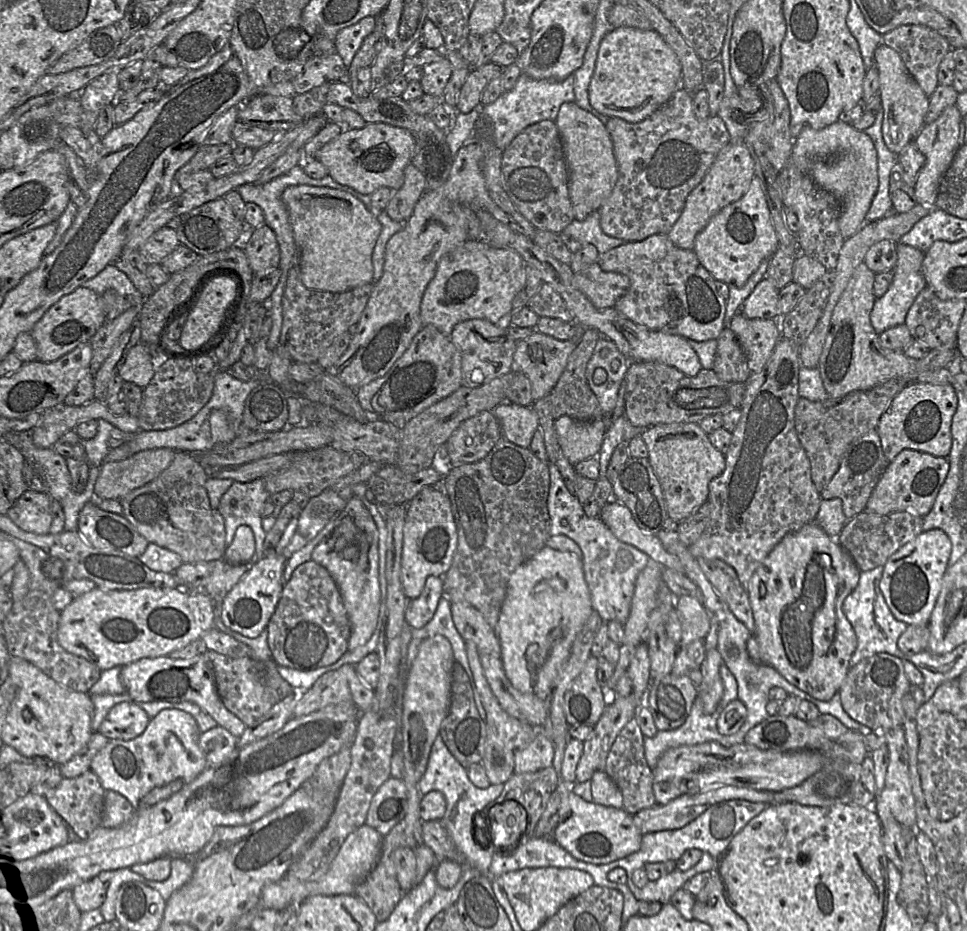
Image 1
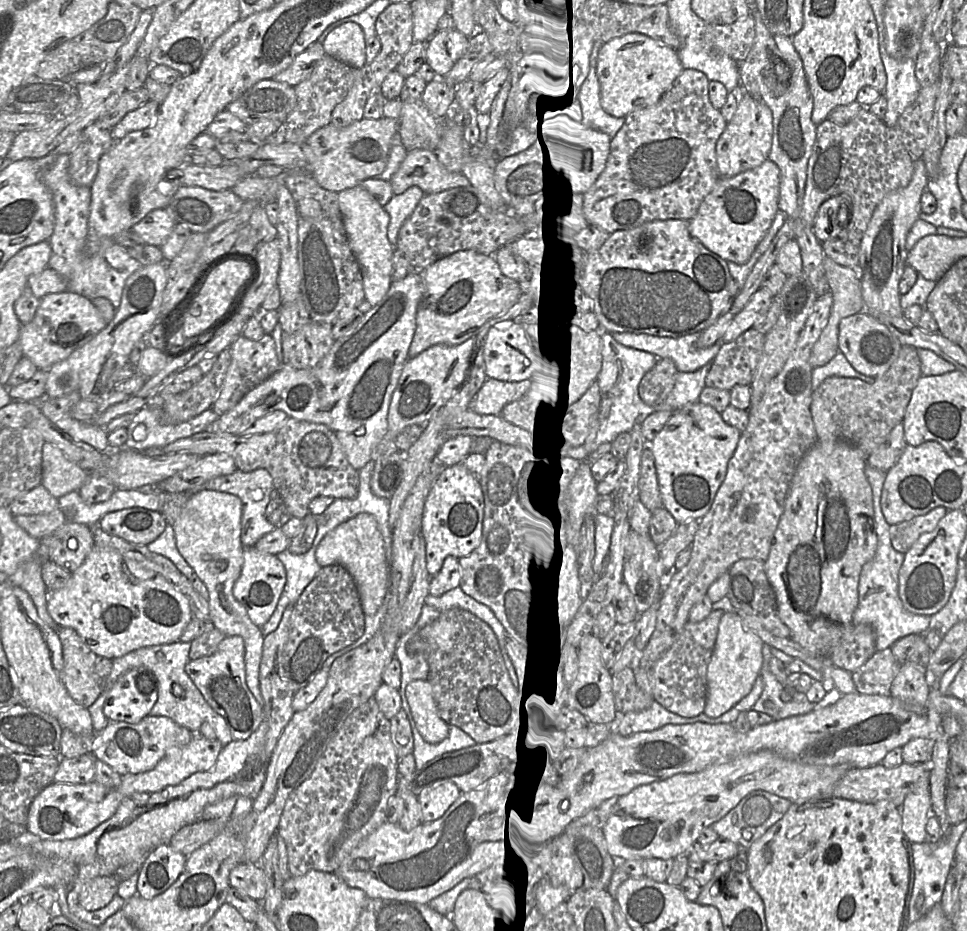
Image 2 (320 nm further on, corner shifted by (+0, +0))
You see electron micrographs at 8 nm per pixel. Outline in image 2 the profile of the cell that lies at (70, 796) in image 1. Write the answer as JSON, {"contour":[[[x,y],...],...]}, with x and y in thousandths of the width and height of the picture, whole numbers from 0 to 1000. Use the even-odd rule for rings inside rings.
{"contour":[[[95,809],[78,814],[63,814],[55,841],[90,842],[97,839],[99,816]]]}

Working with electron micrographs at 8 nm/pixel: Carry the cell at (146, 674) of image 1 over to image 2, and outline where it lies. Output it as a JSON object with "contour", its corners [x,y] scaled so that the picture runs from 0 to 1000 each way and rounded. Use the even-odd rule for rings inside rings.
{"contour":[[[234,683],[217,705],[196,709],[191,721],[221,765],[232,771],[240,796],[250,796],[263,787],[273,772],[272,758],[254,734],[253,693],[248,683]]]}

